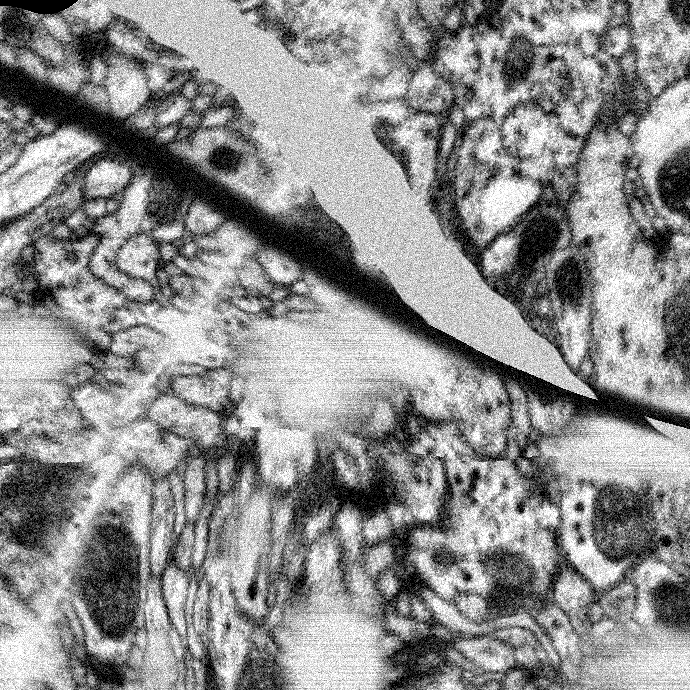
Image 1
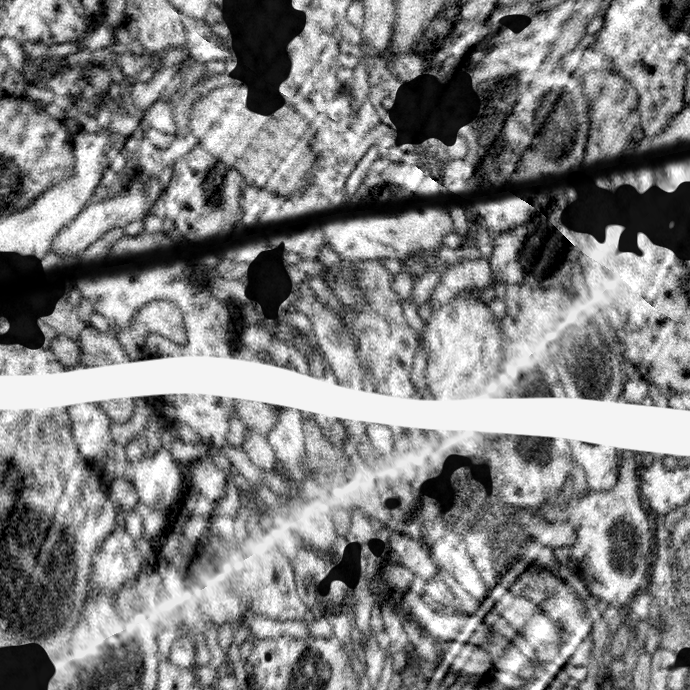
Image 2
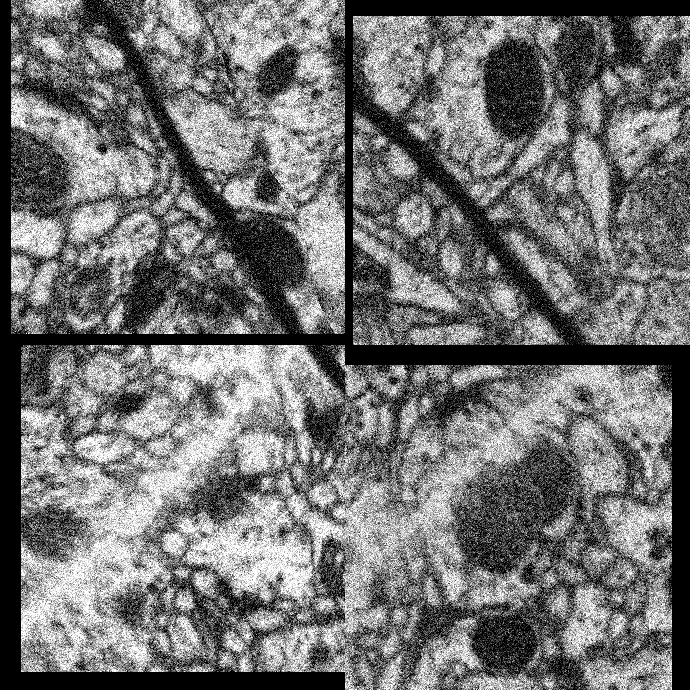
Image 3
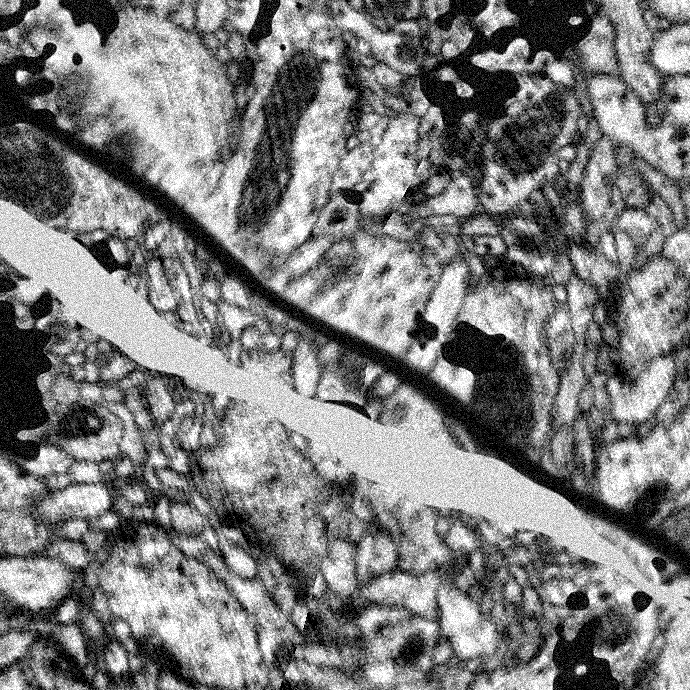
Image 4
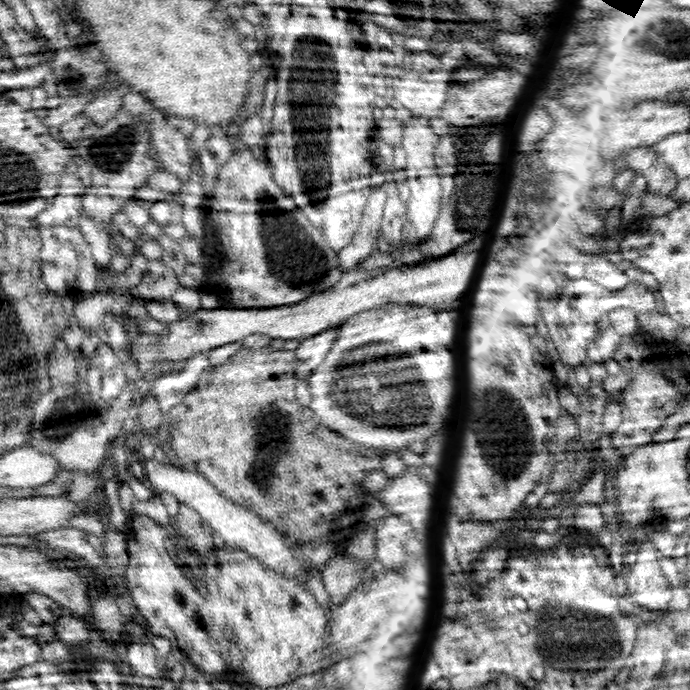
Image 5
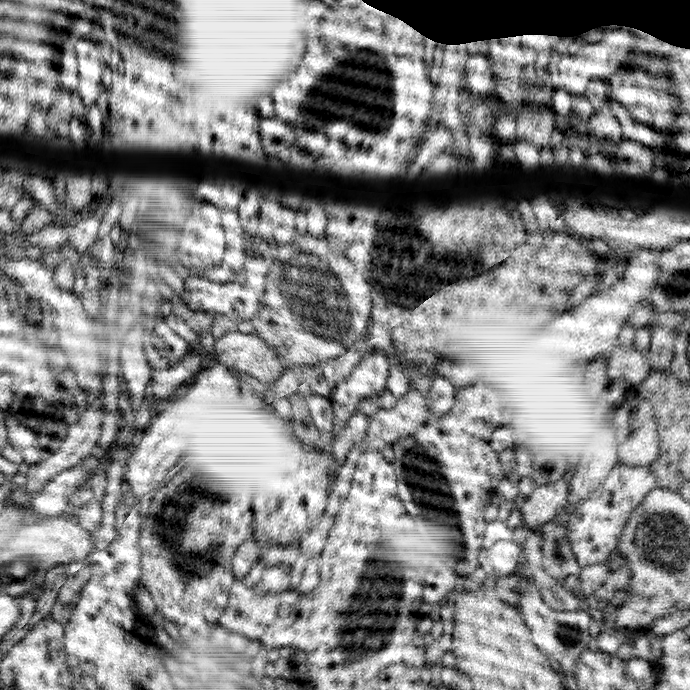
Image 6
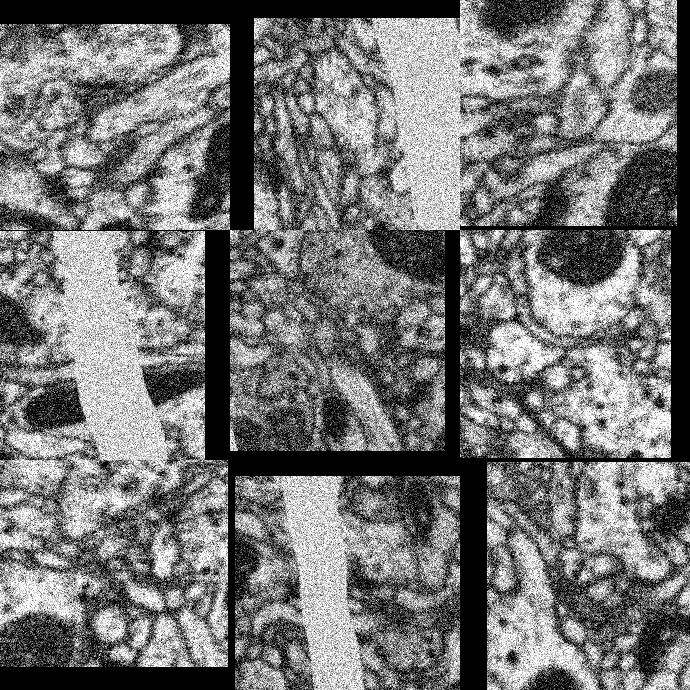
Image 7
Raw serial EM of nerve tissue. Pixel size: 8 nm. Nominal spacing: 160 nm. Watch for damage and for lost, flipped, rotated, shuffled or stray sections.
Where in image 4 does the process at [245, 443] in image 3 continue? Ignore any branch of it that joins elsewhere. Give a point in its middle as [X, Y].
[186, 519]

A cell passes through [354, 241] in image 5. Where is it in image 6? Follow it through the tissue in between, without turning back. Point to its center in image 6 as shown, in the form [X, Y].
[386, 425]

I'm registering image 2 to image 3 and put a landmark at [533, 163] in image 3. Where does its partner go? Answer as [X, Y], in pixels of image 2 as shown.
[560, 516]

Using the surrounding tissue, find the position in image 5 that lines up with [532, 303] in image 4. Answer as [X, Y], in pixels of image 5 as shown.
[517, 338]

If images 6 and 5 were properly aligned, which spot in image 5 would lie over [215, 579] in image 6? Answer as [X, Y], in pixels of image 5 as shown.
[459, 122]

